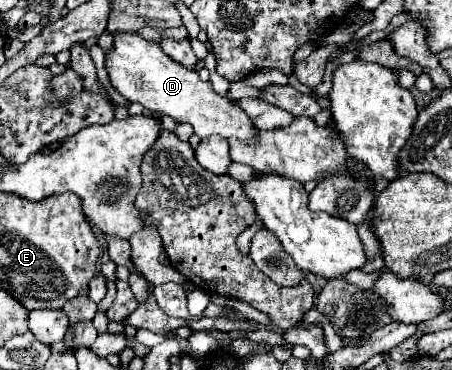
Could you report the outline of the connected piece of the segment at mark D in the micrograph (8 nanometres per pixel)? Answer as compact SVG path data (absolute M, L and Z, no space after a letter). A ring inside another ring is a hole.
M113 33L113 49L105 51L105 69L111 85L129 101L141 103L147 111L159 111L173 117L179 123L189 123L199 137L221 135L225 139L255 137L255 129L249 123L245 111L235 103L217 95L211 83L203 83L195 71L185 69L169 55L163 53L159 43L143 39L139 33Z

